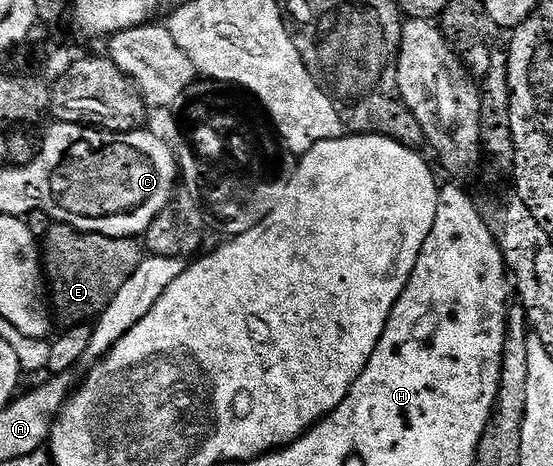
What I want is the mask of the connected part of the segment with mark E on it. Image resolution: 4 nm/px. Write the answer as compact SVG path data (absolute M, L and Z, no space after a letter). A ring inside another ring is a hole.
M53 223L52 229L42 240L42 263L55 323L64 324L60 326L70 329L95 321L104 313L106 306L110 306L118 290L126 286L130 274L138 270L138 266L144 259L146 259L146 249L139 239L131 236L107 236L97 232L83 232L69 224Z

